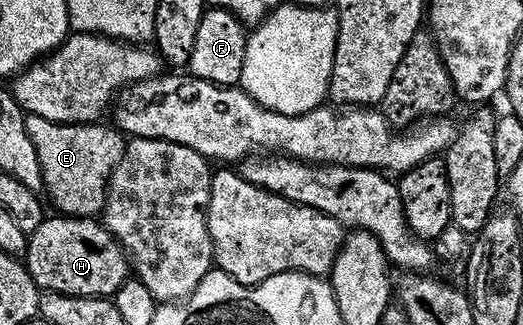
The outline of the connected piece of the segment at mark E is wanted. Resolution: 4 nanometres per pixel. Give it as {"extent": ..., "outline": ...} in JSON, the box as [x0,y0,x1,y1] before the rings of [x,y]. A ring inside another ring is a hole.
{"extent":[26,116,125,216],"outline":[[[31,116],[26,119],[27,135],[33,140],[34,157],[39,158],[43,182],[63,216],[87,216],[91,201],[106,191],[111,171],[123,159],[125,138],[118,129],[106,130],[98,125],[63,125],[47,118]]]}

